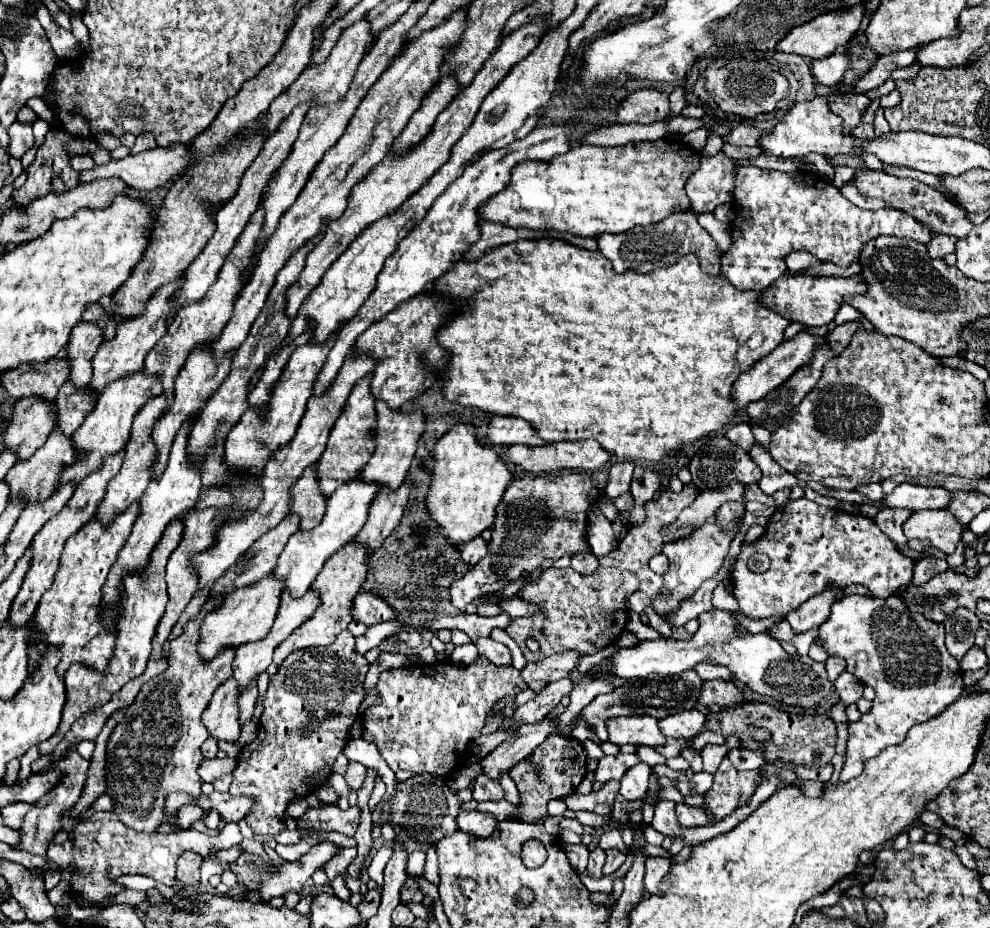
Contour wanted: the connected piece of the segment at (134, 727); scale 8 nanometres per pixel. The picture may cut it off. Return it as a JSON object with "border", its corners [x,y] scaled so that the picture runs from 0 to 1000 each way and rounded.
{"border":[[[223,644],[209,647],[203,662],[187,672],[185,683],[173,692],[169,722],[144,737],[136,756],[128,763],[126,776],[110,795],[106,856],[118,864],[116,877],[130,892],[132,888],[148,888],[148,897],[159,897],[165,886],[171,886],[179,894],[189,894],[205,879],[205,873],[191,864],[171,881],[167,877],[167,860],[171,853],[203,858],[205,843],[199,830],[205,821],[203,802],[211,795],[203,778],[203,767],[209,763],[215,746],[233,728],[237,707],[237,700],[227,700],[213,713],[205,713],[199,705],[203,668],[221,651]]]}

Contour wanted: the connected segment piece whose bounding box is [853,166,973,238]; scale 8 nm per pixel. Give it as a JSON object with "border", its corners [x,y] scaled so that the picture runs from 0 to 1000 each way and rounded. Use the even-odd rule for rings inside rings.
{"border":[[[868,181],[864,183],[864,192],[862,192],[862,200],[868,205],[868,209],[876,211],[876,213],[886,213],[886,216],[894,216],[896,220],[900,220],[902,224],[922,233],[924,237],[928,237],[934,246],[938,246],[940,250],[948,250],[948,252],[963,252],[965,256],[977,256],[979,250],[983,248],[983,239],[979,235],[979,231],[975,226],[971,226],[971,222],[959,218],[951,207],[946,207],[944,203],[922,194],[922,192],[906,192],[900,190],[892,183],[884,183],[884,181]]]}

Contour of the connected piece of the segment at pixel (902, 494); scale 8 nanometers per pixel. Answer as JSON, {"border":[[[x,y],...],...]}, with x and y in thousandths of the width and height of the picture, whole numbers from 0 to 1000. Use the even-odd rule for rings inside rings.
{"border":[[[908,522],[900,532],[890,539],[896,547],[916,547],[920,552],[934,547],[955,547],[961,532],[953,526],[934,526],[922,522]]]}

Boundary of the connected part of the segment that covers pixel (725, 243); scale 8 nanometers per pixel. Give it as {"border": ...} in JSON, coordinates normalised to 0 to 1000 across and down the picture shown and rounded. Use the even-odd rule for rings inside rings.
{"border":[[[708,231],[706,233],[706,241],[720,254],[720,259],[724,261],[724,265],[728,269],[734,269],[740,263],[738,252],[736,252],[736,241],[726,239],[720,231]]]}

